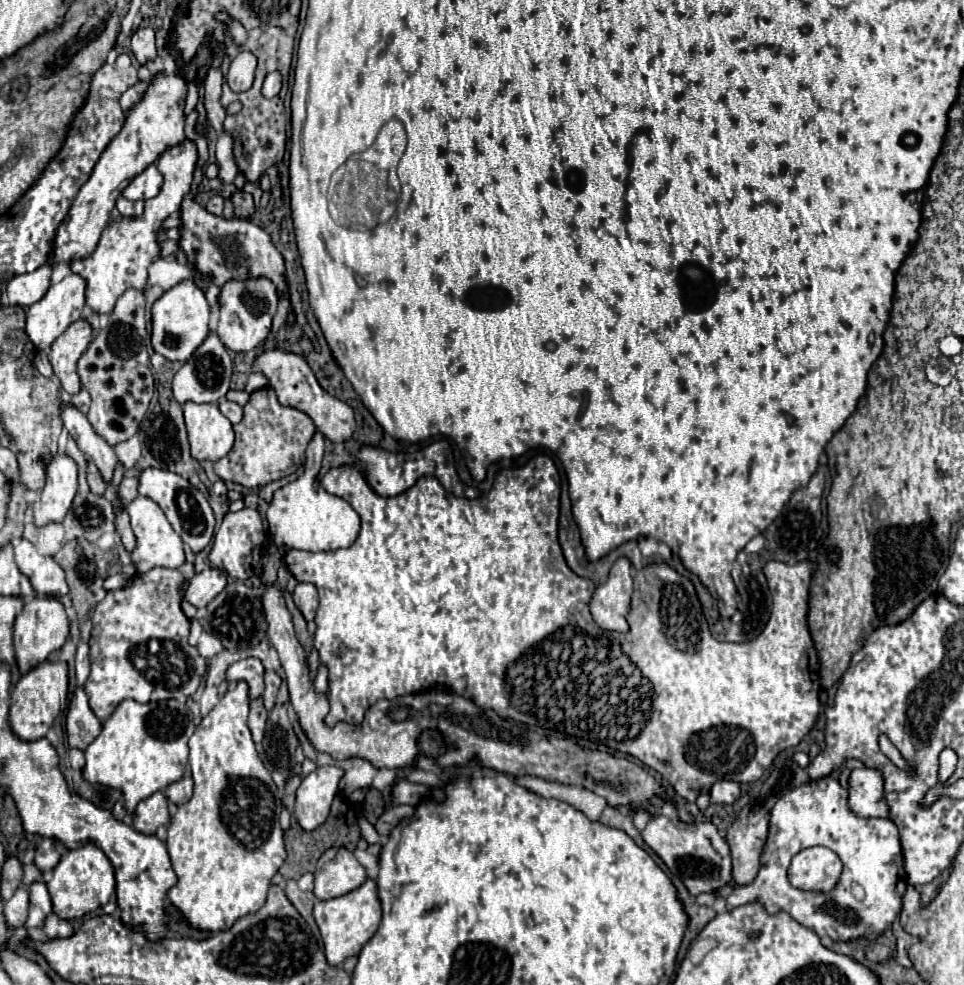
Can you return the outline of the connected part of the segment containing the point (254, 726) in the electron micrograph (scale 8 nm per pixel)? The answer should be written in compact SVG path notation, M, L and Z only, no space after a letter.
M257 698L251 702L251 712L249 712L249 718L247 718L247 726L253 734L253 740L255 744L259 744L263 738L265 738L265 722L267 722L267 710L263 706L263 700Z

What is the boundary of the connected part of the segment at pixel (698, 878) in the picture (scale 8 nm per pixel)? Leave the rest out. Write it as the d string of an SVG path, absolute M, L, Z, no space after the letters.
M657 816L653 818L645 830L641 832L645 844L657 852L657 856L667 864L667 868L683 880L691 896L699 896L701 892L723 890L731 884L731 854L729 844L723 838L723 854L721 854L721 834L715 824L699 822L687 824L679 818Z

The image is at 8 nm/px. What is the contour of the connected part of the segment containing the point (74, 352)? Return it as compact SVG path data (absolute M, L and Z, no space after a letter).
M81 318L73 322L51 346L49 362L53 366L53 374L59 378L61 388L71 396L81 390L77 376L77 362L79 356L87 350L91 340L93 340L93 330Z

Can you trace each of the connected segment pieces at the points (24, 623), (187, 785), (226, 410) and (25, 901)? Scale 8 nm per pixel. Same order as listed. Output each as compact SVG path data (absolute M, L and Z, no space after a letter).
M33 598L25 602L23 612L15 618L15 658L19 672L25 674L29 668L35 668L41 664L41 660L47 660L47 656L55 650L59 650L69 636L69 622L65 608L55 598Z
M187 772L181 780L177 780L177 782L169 784L169 786L167 786L167 790L165 790L167 800L169 800L169 802L173 802L173 804L177 804L177 806L185 804L183 800L185 800L189 794L191 794L191 774L189 774L189 772Z
M227 398L219 400L219 410L231 420L231 424L237 424L243 418L243 408L237 402L229 402Z
M17 888L11 900L5 902L5 918L13 928L25 926L27 920L27 910L29 910L29 890L27 888Z

